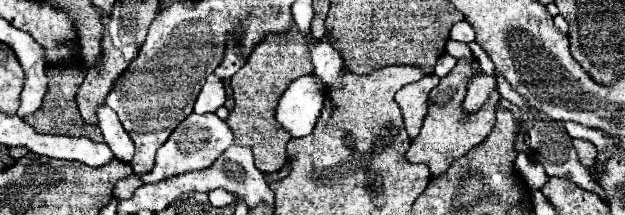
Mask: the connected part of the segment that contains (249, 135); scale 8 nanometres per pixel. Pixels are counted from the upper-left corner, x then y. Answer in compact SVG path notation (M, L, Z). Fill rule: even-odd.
M296 25L290 33L268 35L254 47L246 65L232 77L236 105L230 111L226 123L234 133L234 143L252 149L256 167L262 169L262 173L274 173L284 165L286 143L292 137L274 121L274 109L278 97L284 93L290 81L312 73L308 41L312 41L312 37L302 35Z

